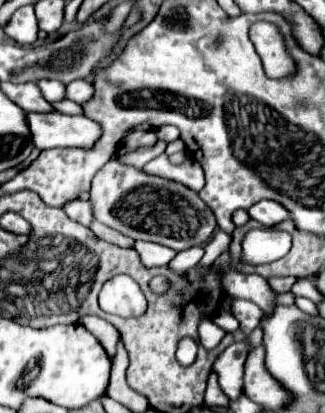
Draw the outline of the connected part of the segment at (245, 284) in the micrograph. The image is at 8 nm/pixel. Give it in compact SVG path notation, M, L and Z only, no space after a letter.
M228 249L213 264L222 274L224 292L233 298L247 299L256 303L268 317L276 305L295 303L292 292L277 294L270 289L268 282L257 274L242 274L231 265Z

